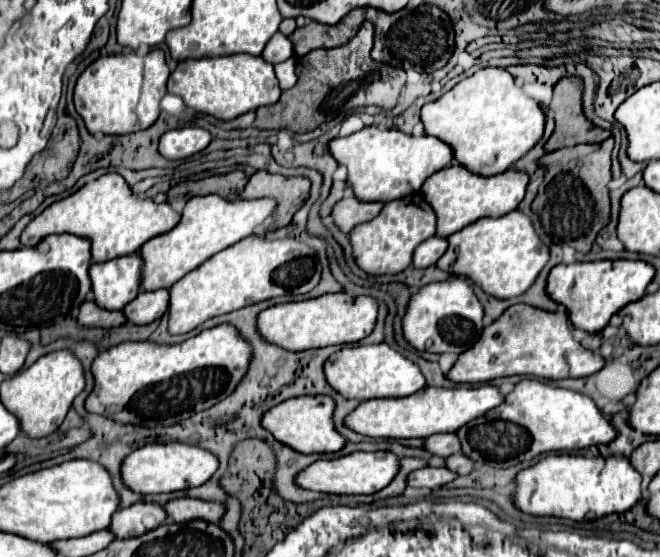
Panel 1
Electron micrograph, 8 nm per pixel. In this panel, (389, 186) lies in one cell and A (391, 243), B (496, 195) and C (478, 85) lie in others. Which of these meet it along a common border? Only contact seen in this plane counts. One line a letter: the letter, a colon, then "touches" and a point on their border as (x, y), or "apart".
A: touches (401, 197)
B: touches (432, 174)
C: touches (443, 142)

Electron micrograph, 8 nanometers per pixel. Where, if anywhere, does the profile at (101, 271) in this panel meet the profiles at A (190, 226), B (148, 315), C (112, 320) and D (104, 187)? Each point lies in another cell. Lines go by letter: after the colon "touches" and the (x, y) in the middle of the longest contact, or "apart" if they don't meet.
A: touches (140, 270)
B: touches (131, 301)
C: touches (103, 307)
D: touches (114, 258)

